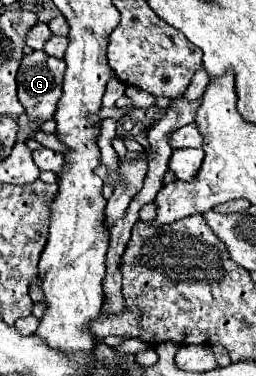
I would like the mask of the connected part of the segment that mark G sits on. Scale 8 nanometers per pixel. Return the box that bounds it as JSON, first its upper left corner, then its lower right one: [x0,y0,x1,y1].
[17,51,65,123]

